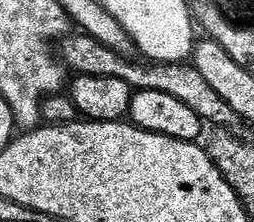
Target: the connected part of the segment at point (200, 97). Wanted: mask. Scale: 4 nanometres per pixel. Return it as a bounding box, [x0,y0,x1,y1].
[61,35,237,131]

